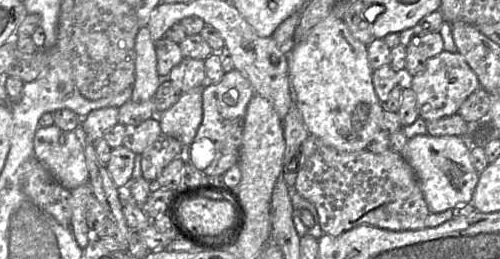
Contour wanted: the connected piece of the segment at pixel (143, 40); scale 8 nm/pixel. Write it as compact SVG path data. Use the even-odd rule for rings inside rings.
M141 27L135 41L135 83L131 101L143 103L155 96L162 78L157 70L155 42L148 27Z

